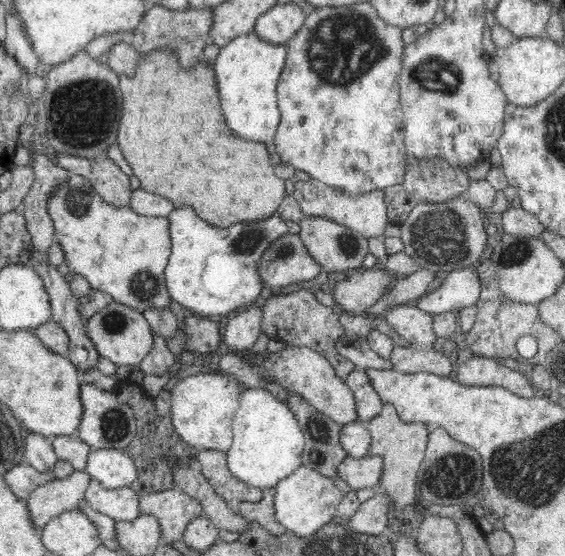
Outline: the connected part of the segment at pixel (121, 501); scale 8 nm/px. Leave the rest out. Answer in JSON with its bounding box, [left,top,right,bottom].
[84,479,141,522]

